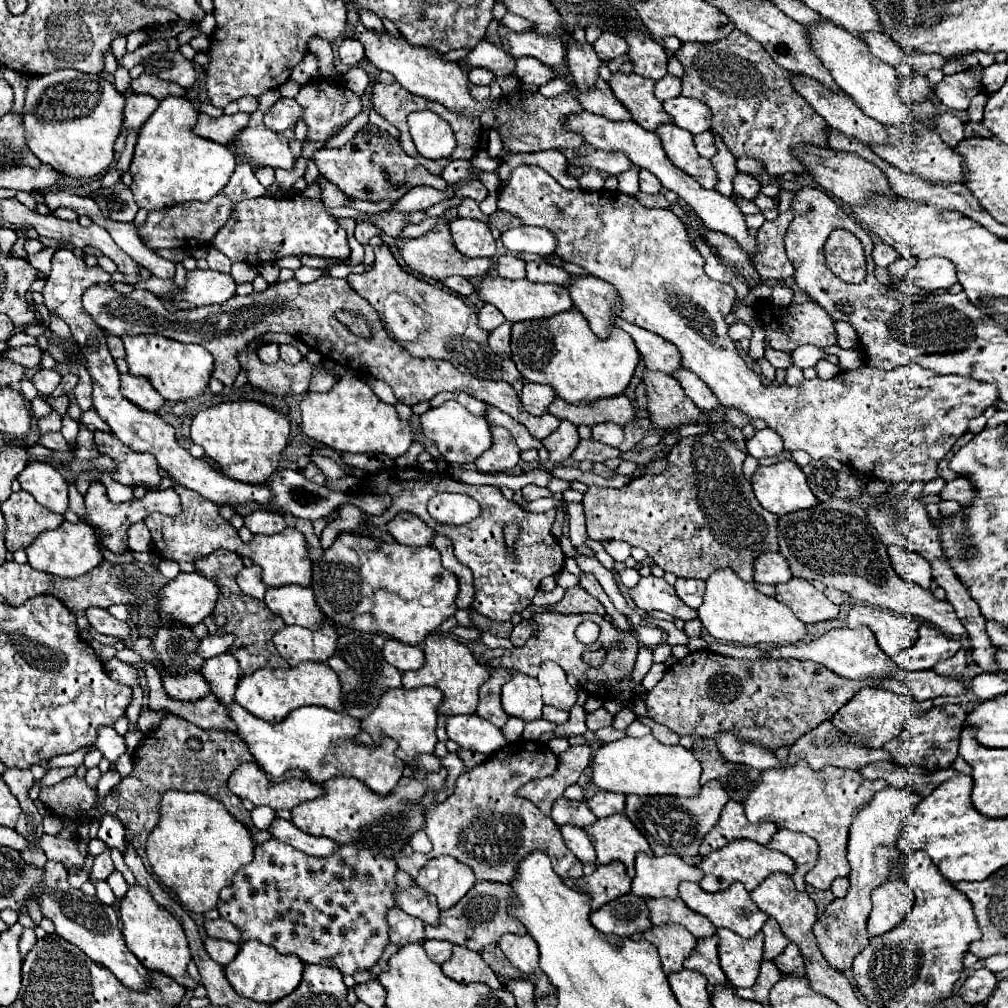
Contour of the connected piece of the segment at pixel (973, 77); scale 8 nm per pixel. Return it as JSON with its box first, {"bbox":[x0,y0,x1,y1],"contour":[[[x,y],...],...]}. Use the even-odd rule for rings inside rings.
{"bbox":[934,66,982,110],"contour":[[[976,66],[972,72],[944,76],[944,80],[936,84],[934,96],[950,110],[966,110],[970,100],[980,92],[980,72],[982,66]]]}

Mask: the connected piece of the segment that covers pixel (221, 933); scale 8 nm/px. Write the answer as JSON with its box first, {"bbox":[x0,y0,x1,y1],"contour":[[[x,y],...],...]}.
{"bbox":[204,918,242,944],"contour":[[[218,918],[218,920],[206,920],[204,922],[204,928],[208,932],[208,936],[212,938],[222,938],[222,940],[230,940],[234,944],[238,944],[242,940],[242,932],[240,928],[236,928],[234,924],[230,924],[228,920],[224,918]]]}

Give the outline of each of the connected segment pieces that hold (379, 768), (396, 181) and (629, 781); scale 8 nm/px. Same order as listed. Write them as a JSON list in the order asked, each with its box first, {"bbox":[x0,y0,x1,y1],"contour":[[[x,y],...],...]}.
[{"bbox":[230,704,404,794],"contour":[[[238,704],[230,706],[230,716],[238,726],[238,736],[254,752],[256,764],[274,778],[280,778],[288,770],[300,770],[308,776],[308,780],[318,784],[336,776],[352,776],[364,782],[376,794],[392,792],[396,782],[402,778],[404,762],[396,758],[396,740],[384,738],[382,744],[370,746],[354,742],[354,738],[362,732],[360,722],[350,716],[338,714],[330,708],[304,706],[292,712],[280,724],[268,724],[242,710]]]},{"bbox":[314,134,448,202],"contour":[[[356,134],[342,148],[316,150],[314,160],[326,180],[358,200],[394,202],[414,186],[432,186],[436,190],[446,190],[448,186],[442,176],[434,176],[424,166],[414,162],[414,158],[402,150],[400,142],[388,134]]]},{"bbox":[592,734,702,798],"contour":[[[652,734],[642,738],[622,738],[610,744],[602,744],[594,756],[592,782],[608,792],[638,794],[638,796],[686,796],[694,798],[700,794],[702,766],[692,750],[684,746],[668,746],[658,742]]]}]

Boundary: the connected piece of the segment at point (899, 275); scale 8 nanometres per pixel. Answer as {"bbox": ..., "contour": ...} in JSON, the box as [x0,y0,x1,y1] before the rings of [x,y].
{"bbox":[888,258,918,284],"contour":[[[900,258],[900,260],[896,260],[894,264],[890,264],[890,266],[888,266],[888,274],[890,274],[892,282],[898,284],[916,262],[918,262],[916,258]]]}

